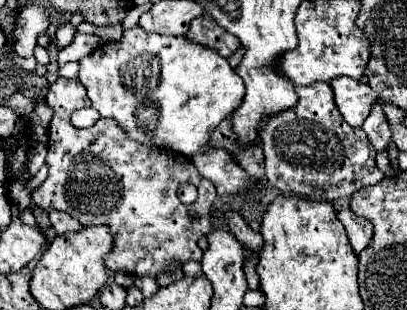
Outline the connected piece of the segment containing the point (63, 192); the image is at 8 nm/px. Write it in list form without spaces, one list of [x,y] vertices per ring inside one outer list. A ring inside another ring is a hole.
[[[59,78],[49,88],[47,104],[55,110],[55,116],[49,124],[49,176],[31,194],[37,206],[47,210],[63,210],[83,226],[107,226],[113,236],[113,250],[105,258],[105,266],[109,270],[125,270],[131,276],[157,276],[159,272],[165,272],[169,268],[173,272],[173,280],[181,280],[181,264],[187,260],[201,260],[203,256],[197,240],[211,232],[211,206],[217,198],[215,186],[195,170],[193,162],[187,156],[171,154],[171,150],[151,150],[149,146],[127,138],[121,126],[117,122],[111,122],[111,118],[99,118],[95,126],[87,130],[73,128],[71,114],[91,104],[85,88],[77,80]],[[185,182],[193,184],[199,192],[199,198],[193,206],[181,204],[177,198],[177,188]],[[191,212],[197,212],[199,220],[193,220]]]

